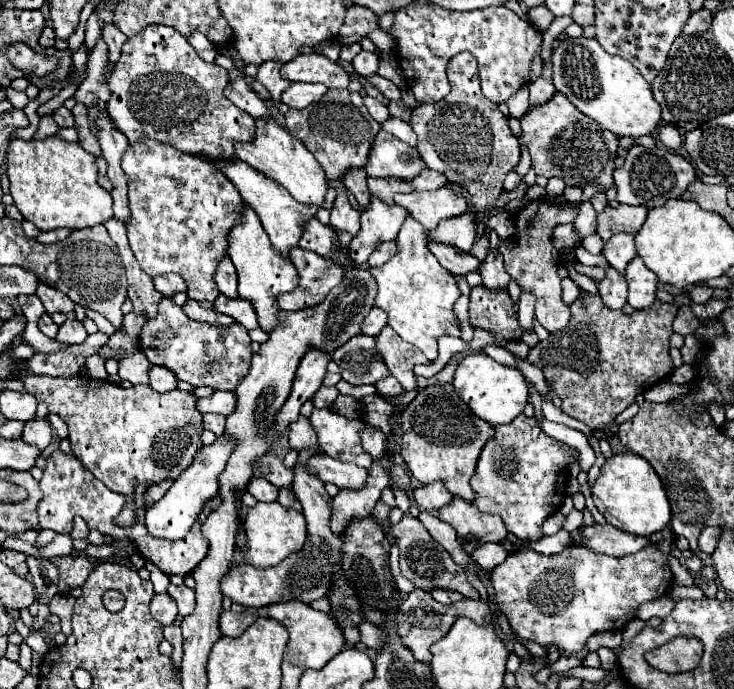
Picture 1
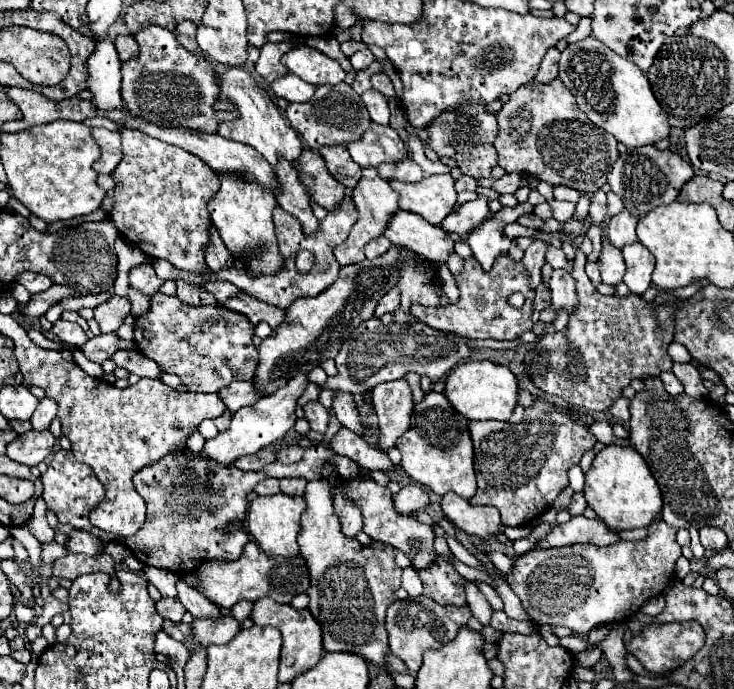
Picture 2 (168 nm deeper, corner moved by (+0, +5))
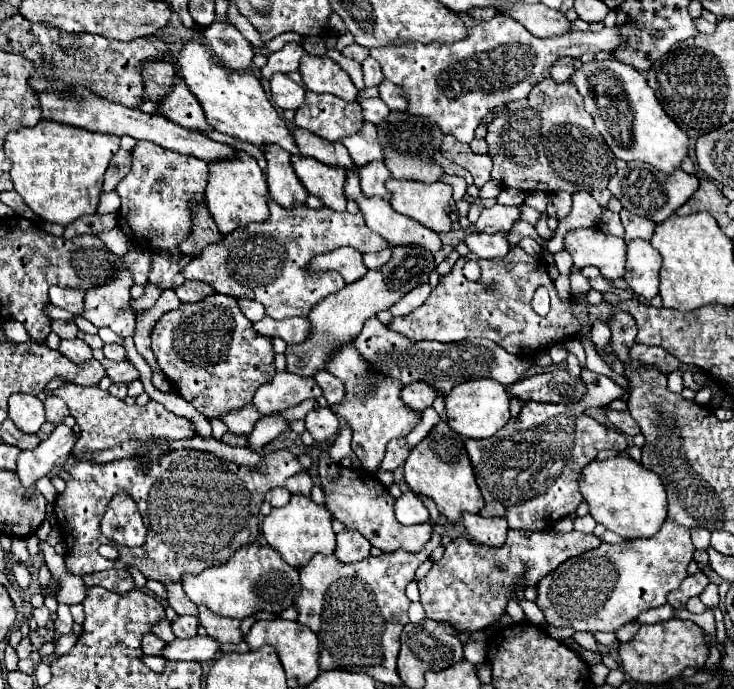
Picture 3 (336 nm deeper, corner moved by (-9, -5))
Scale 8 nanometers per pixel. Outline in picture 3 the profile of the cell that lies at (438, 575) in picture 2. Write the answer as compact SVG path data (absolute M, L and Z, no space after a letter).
M510 530L502 548L488 548L466 536L458 536L446 546L442 560L418 580L420 602L430 620L446 622L458 632L478 632L506 612L508 600L516 598L518 580L522 576L522 588L538 586L540 578L556 570L562 562L596 546L600 546L600 540L594 534L582 534L576 530L568 534L556 534L550 530Z

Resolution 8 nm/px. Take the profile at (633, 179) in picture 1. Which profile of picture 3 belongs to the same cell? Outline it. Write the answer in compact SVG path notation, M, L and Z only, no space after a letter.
M630 162L626 168L618 170L618 174L610 178L608 190L620 200L620 204L626 210L638 216L652 218L656 224L660 224L698 190L698 184L700 182L696 176L690 176L682 170L676 170L674 174L662 174L660 170L654 170L652 166L644 166L642 162Z

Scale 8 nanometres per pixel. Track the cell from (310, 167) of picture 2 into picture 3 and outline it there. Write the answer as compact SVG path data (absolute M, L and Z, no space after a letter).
M292 156L290 158L292 168L308 194L322 200L324 206L344 212L346 210L346 198L344 198L344 182L346 182L346 170L340 166L326 166L320 160L304 158L304 156Z

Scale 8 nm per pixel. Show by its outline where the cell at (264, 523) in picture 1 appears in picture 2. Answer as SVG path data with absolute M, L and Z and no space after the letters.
M279 492L275 496L257 496L251 502L249 514L247 514L249 534L261 546L261 550L267 552L269 556L297 556L299 554L297 536L301 530L299 518L301 518L303 510L305 510L305 500L299 496L297 498L285 496L283 492Z

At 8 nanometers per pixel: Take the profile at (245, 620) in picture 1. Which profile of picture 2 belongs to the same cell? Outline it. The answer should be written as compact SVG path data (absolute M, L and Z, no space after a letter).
M217 616L215 620L199 618L193 620L193 636L189 642L185 642L185 646L193 648L193 644L227 644L239 630L241 622L235 620L233 616Z

